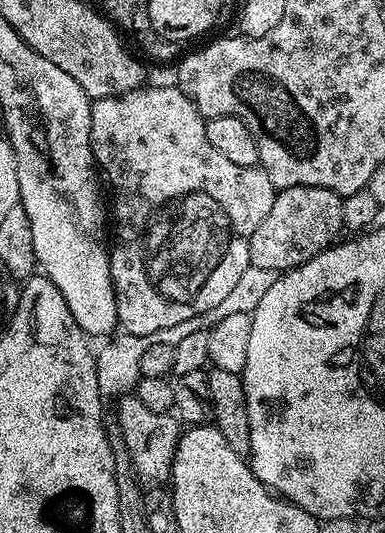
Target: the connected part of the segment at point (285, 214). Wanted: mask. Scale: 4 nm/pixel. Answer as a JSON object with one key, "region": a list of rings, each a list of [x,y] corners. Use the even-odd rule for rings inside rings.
{"region":[[[294,186],[278,191],[273,208],[265,212],[265,220],[257,224],[257,232],[253,232],[249,240],[251,265],[286,272],[320,254],[340,237],[338,234],[343,230],[342,203],[340,195],[325,188]]]}

